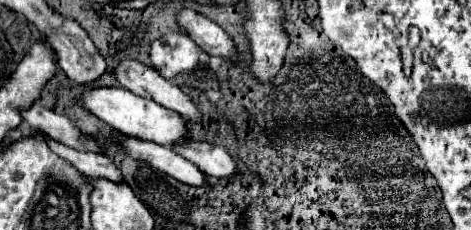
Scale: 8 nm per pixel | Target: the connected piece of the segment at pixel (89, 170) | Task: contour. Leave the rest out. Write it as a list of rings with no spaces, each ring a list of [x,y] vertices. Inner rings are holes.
[[[48,140],[50,150],[54,150],[58,156],[62,156],[64,160],[70,160],[70,164],[74,164],[84,176],[90,178],[106,178],[112,182],[122,184],[122,170],[114,166],[114,162],[108,156],[98,156],[92,152],[78,152],[74,148],[66,148],[64,144],[56,144],[54,140]]]

